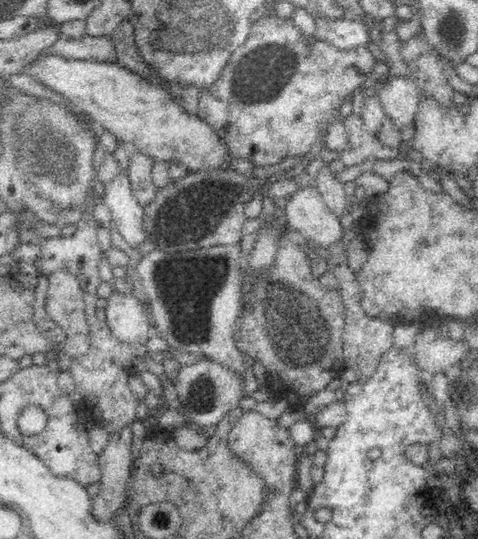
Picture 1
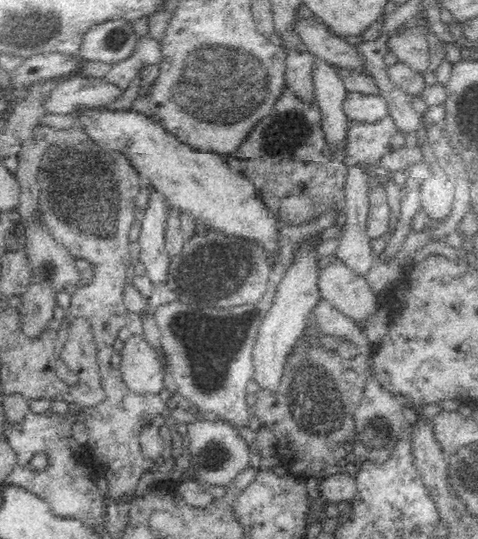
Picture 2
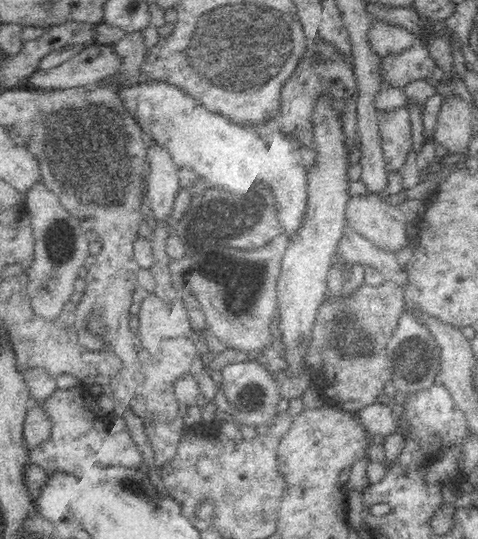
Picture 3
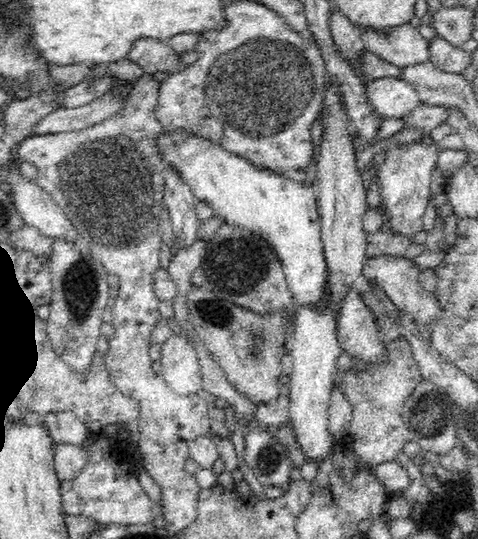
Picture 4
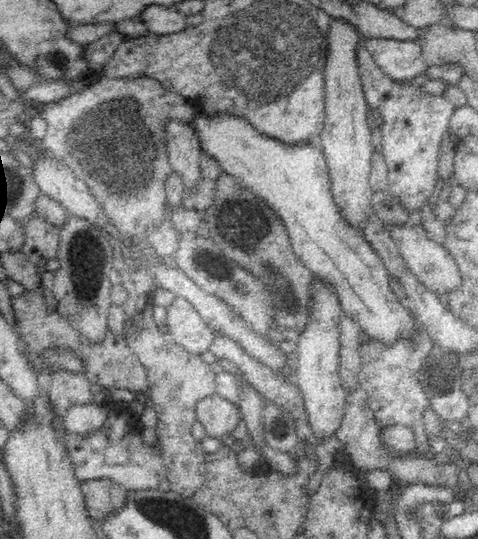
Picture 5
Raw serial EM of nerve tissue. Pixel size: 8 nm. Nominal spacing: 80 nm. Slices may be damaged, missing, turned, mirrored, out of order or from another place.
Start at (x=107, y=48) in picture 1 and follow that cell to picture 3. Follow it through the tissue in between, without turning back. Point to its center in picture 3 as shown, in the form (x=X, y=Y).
(x=98, y=62)

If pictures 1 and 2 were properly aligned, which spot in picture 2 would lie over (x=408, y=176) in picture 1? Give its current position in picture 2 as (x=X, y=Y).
(x=439, y=253)

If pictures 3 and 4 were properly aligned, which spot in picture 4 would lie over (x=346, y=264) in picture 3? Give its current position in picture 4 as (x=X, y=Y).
(x=361, y=318)

